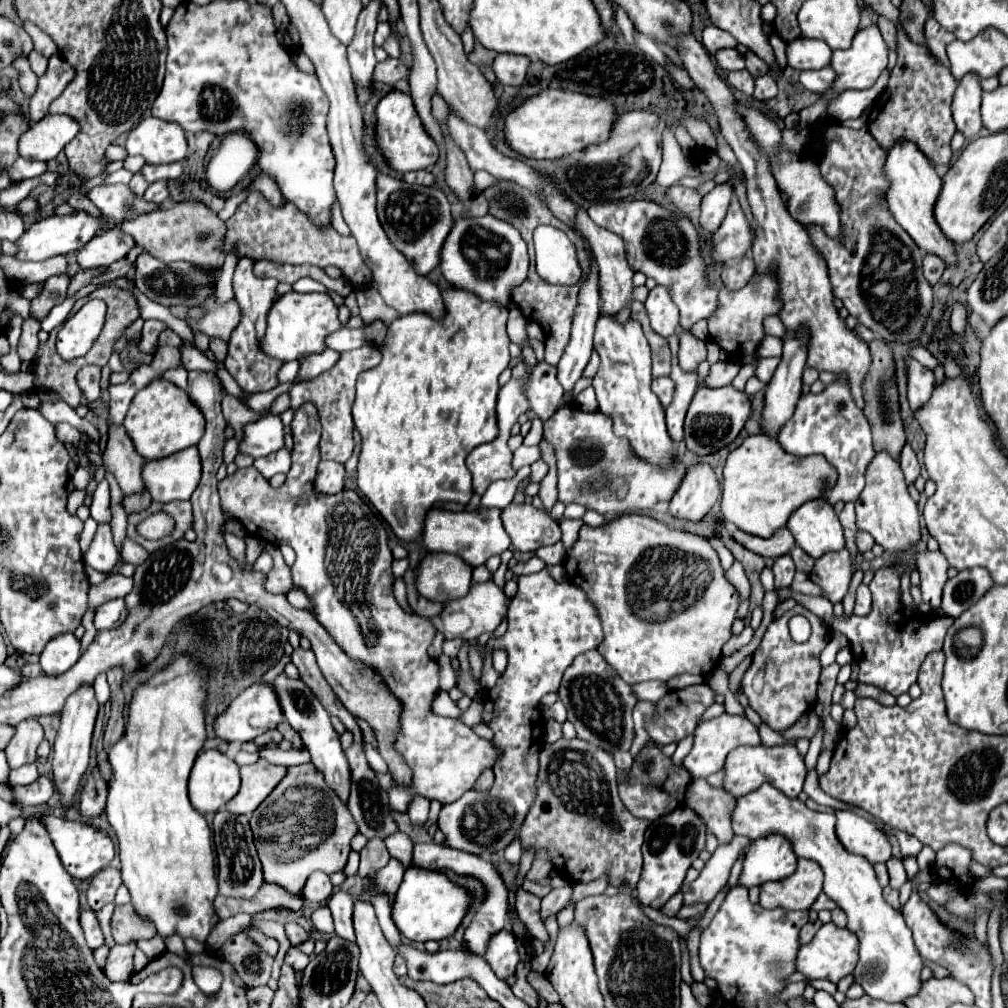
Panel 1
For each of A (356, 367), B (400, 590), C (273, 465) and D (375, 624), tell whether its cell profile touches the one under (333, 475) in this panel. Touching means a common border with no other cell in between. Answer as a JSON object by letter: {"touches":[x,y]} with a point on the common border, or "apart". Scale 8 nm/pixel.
{"A":{"touches":[333,461]},"B":"apart","C":"apart","D":{"touches":[320,491]}}

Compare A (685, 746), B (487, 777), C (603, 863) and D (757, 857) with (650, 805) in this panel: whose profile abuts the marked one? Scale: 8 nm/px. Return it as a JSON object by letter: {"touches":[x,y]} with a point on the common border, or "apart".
{"A":{"touches":[675,763]},"B":"apart","C":{"touches":[623,802]},"D":"apart"}

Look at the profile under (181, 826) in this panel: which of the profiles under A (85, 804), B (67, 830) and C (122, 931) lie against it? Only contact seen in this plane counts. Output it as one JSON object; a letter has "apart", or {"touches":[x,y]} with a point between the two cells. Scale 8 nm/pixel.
{"A":{"touches":[106,797]},"B":{"touches":[115,843]},"C":{"touches":[142,920]}}

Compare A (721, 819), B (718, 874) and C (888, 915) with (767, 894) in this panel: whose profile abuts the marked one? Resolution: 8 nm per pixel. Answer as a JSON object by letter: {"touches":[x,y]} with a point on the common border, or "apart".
{"A":"apart","B":"apart","C":{"touches":[822,875]}}

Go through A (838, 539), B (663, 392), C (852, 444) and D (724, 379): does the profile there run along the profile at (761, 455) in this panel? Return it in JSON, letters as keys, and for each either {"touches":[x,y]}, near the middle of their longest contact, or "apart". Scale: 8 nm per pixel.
{"A":{"touches":[799,507]},"B":"apart","C":{"touches":[810,455]},"D":"apart"}

